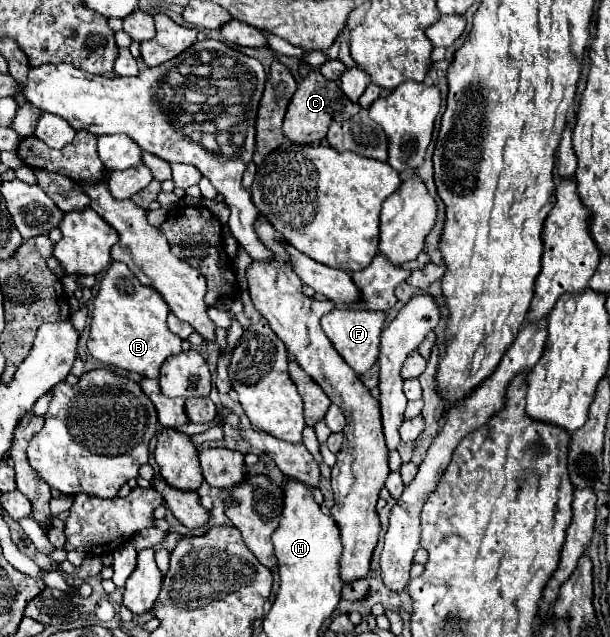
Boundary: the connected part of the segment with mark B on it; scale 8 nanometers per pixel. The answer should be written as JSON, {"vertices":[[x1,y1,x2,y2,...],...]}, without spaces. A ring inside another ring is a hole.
{"vertices":[[112,261,106,269,104,279,100,281,98,295,94,297,92,325,88,351,94,359,122,367,126,371,136,371,142,377,158,379,162,363,182,351,182,341,178,335,168,331,166,317,170,309,160,297,160,293,152,287,144,287,128,265,120,261]]}

